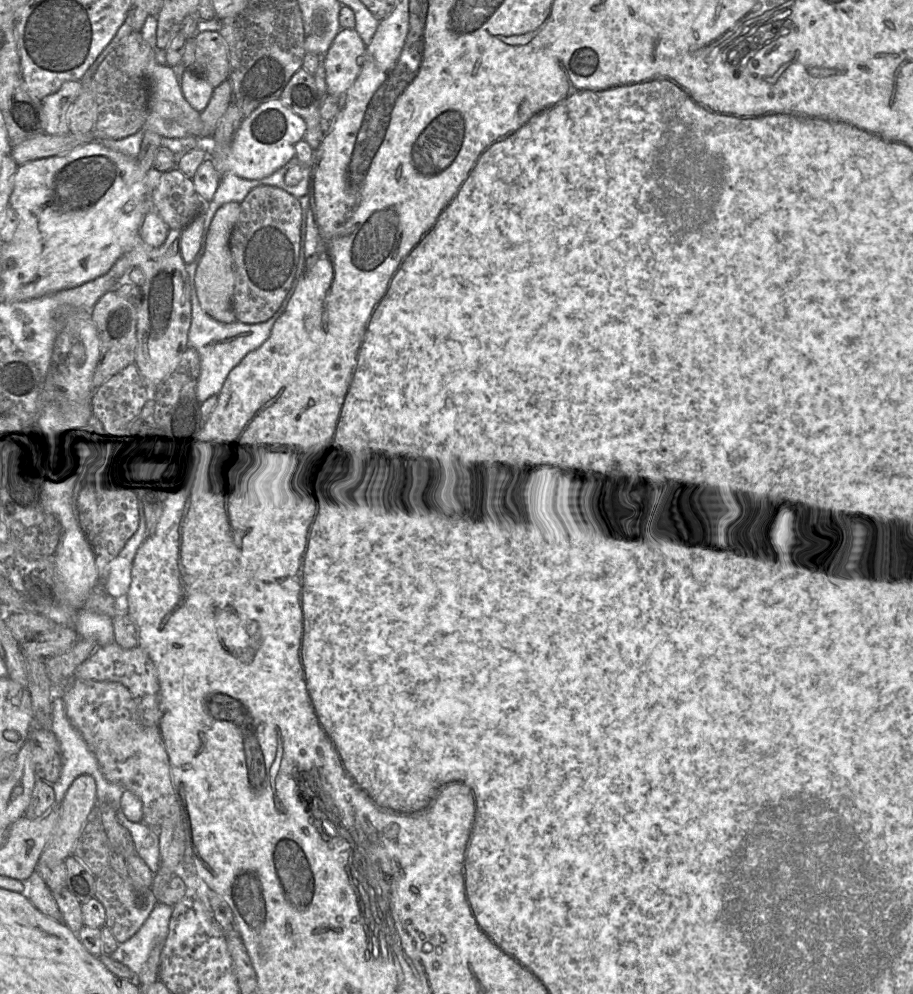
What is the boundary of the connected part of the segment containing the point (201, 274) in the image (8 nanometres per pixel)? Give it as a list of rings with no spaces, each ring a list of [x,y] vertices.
[[[228,202],[215,213],[206,235],[205,251],[198,263],[194,283],[202,309],[221,323],[236,321],[234,311],[234,270],[230,235],[240,215],[240,203]]]

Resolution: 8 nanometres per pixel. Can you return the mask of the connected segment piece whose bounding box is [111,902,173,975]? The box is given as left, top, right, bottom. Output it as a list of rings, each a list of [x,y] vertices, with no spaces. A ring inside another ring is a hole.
[[[158,902],[141,928],[127,941],[119,943],[111,958],[139,975],[152,949],[166,941],[173,906]]]

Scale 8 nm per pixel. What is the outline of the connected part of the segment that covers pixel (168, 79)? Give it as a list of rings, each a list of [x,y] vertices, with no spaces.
[[[157,62],[150,65],[150,72],[147,75],[149,111],[144,130],[151,130],[166,138],[201,137],[203,123],[200,119],[200,112],[187,102],[179,85],[179,73],[183,70],[180,64],[175,67]]]

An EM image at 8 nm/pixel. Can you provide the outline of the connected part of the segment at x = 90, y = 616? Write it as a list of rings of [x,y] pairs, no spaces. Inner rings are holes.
[[[82,609],[76,615],[73,628],[80,638],[93,639],[98,646],[114,643],[114,628],[108,616]]]

